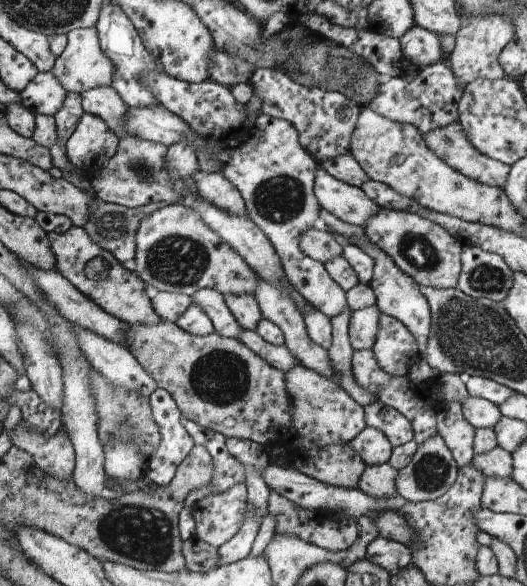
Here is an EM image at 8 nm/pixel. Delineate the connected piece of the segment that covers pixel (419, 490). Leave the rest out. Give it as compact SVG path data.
M434 435L431 440L425 441L425 444L413 455L412 461L404 469L398 471L395 481L396 493L407 502L413 503L438 499L445 493L444 486L456 481L458 469L443 439L439 435Z

